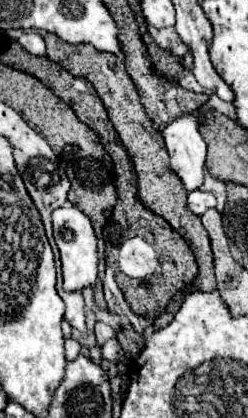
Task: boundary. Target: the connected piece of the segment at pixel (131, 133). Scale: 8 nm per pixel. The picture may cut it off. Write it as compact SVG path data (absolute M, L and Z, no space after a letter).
M46 34L44 40L46 40L46 48L48 48L46 56L52 62L58 62L60 66L64 66L70 74L74 74L78 78L86 78L96 88L100 100L104 102L104 108L108 110L110 122L114 124L124 148L132 156L132 162L134 162L134 168L136 168L136 174L138 174L138 196L140 196L142 204L148 206L154 214L162 216L194 250L194 256L198 260L200 272L198 272L196 280L190 286L186 286L182 292L178 292L170 300L168 308L164 310L164 314L160 314L154 320L156 328L164 328L164 326L168 326L174 320L176 312L180 310L180 304L182 304L184 296L188 296L194 290L202 290L202 292L216 290L214 262L212 262L214 258L212 258L208 232L202 226L200 216L190 212L188 202L186 202L186 194L188 192L184 192L184 184L180 184L180 178L172 172L172 168L168 168L168 150L164 148L164 138L162 138L162 134L158 130L154 130L150 118L146 116L146 112L144 112L144 108L140 104L136 86L134 86L132 78L126 74L124 58L122 56L114 56L114 54L106 54L106 52L98 52L90 44L78 44L78 46L68 44L68 42L60 40L56 34Z

